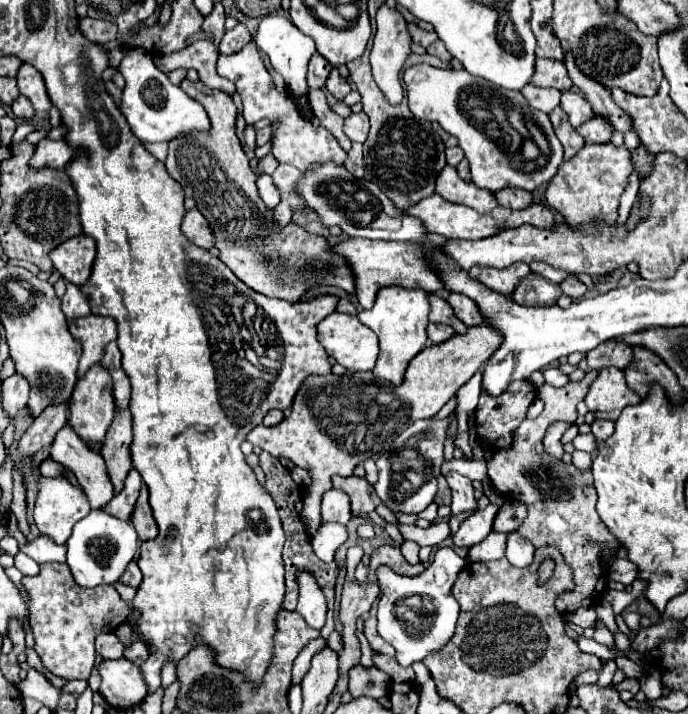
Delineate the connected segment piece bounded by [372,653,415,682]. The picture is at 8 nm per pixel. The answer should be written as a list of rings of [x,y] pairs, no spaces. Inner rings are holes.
[[[373,653],[372,659],[375,666],[385,671],[393,682],[411,682],[415,679],[415,673],[412,668],[400,666],[394,657]]]

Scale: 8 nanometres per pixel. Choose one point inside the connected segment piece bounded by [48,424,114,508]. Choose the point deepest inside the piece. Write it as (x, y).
(68, 449)

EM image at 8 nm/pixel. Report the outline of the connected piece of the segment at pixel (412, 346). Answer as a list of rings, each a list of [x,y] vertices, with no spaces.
[[[400,286],[382,288],[376,296],[376,304],[372,306],[372,310],[362,310],[356,314],[360,318],[360,322],[366,324],[368,328],[372,328],[380,340],[378,362],[372,370],[372,374],[376,378],[384,378],[384,380],[392,382],[394,386],[402,384],[408,362],[424,348],[424,342],[428,338],[426,326],[428,326],[428,312],[430,312],[426,294],[428,292],[420,290],[420,288],[412,288],[412,290],[400,288]]]

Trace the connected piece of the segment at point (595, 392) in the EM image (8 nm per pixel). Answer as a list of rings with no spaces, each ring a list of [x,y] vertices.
[[[604,366],[598,370],[596,380],[590,384],[584,402],[596,418],[616,422],[626,406],[640,402],[640,396],[626,386],[622,370],[614,366]]]

